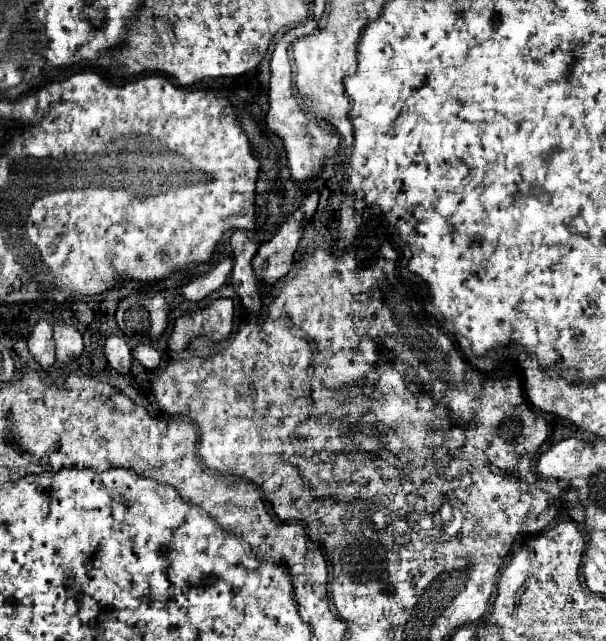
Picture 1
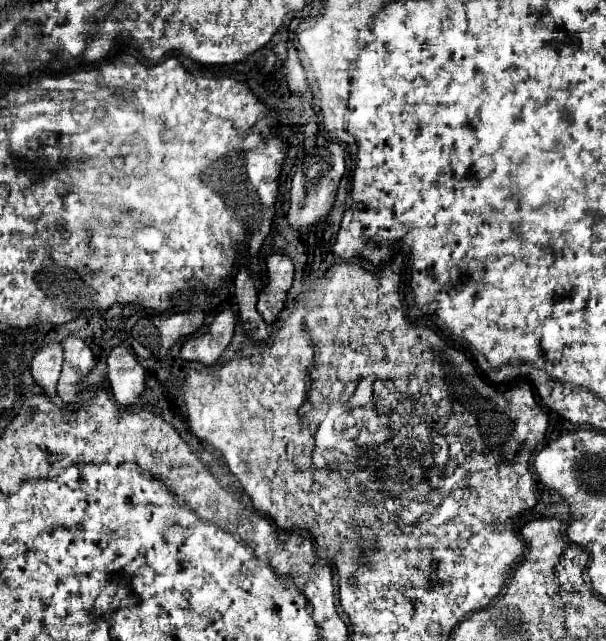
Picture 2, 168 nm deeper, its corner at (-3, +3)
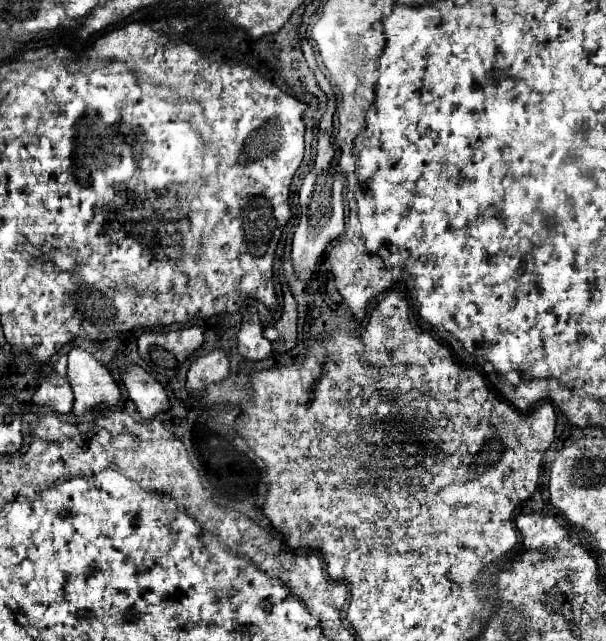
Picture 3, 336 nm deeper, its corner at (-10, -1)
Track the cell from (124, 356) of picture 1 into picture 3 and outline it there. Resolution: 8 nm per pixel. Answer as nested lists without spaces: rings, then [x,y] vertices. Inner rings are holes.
[[[129,366],[123,372],[121,380],[129,398],[135,402],[143,418],[151,418],[169,408],[169,400],[163,386],[141,366]]]

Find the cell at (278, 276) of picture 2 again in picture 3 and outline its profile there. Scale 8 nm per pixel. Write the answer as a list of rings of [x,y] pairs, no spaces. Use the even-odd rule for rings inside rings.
[[[283,284],[283,310],[279,320],[265,328],[265,338],[273,344],[275,352],[287,352],[295,348],[297,340],[297,302],[287,284]]]

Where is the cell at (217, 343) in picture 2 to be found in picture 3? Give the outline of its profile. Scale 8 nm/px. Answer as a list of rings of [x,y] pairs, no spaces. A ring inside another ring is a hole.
[[[211,350],[205,356],[199,356],[187,374],[187,388],[189,390],[203,390],[209,382],[221,382],[229,376],[229,358],[225,350]]]

